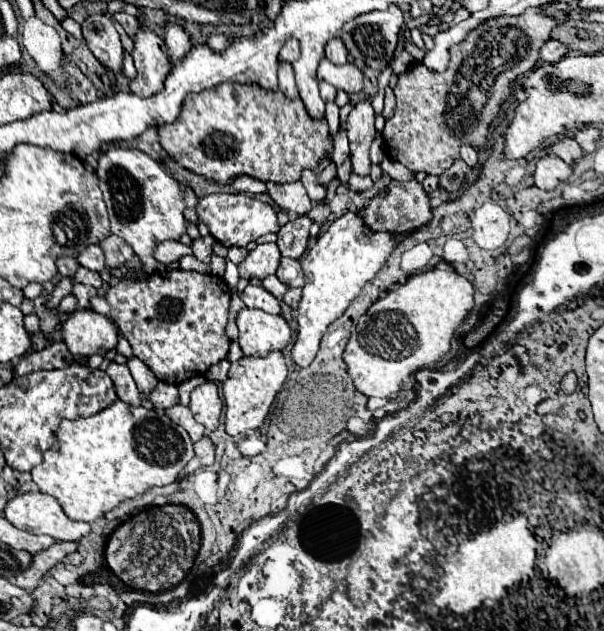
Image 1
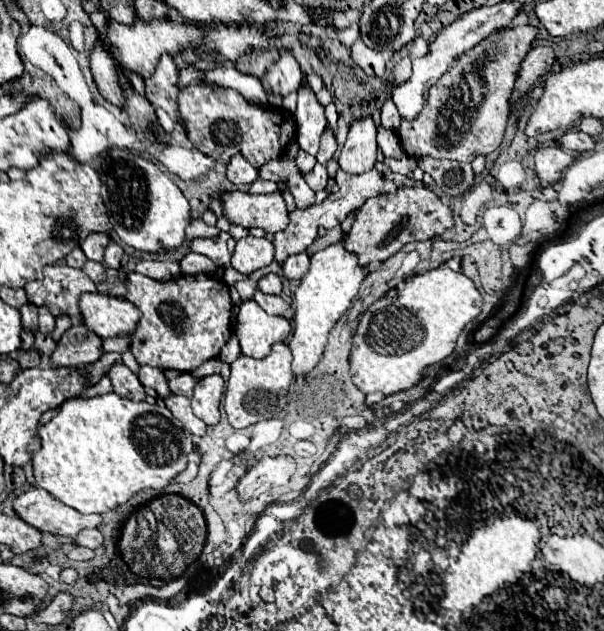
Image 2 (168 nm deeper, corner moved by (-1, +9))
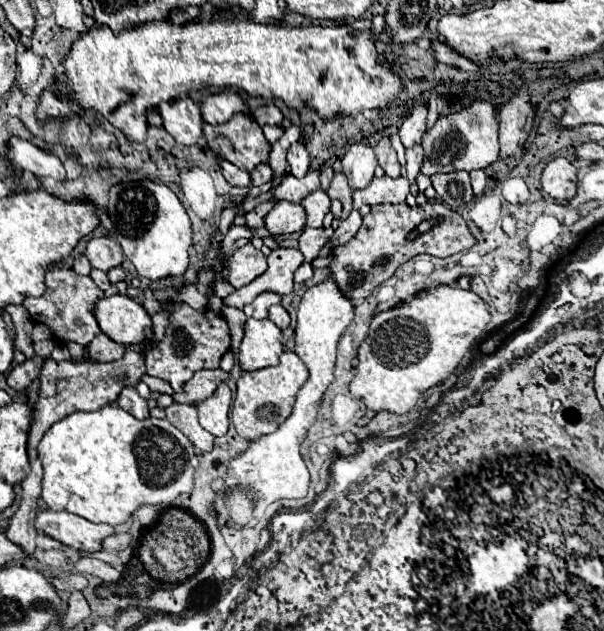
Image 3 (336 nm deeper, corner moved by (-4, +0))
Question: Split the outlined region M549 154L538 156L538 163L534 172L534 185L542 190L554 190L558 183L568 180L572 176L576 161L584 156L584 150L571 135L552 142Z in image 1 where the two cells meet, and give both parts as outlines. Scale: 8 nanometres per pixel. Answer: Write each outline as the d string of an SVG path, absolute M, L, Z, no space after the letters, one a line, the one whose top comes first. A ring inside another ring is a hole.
M571 135L552 142L548 151L558 156L558 158L562 158L570 166L574 166L576 161L581 160L584 156L584 150L582 150L580 144Z
M549 153L546 156L540 154L538 163L534 162L536 167L534 172L534 185L542 190L554 190L558 183L568 180L572 176L573 166L566 164L562 158Z

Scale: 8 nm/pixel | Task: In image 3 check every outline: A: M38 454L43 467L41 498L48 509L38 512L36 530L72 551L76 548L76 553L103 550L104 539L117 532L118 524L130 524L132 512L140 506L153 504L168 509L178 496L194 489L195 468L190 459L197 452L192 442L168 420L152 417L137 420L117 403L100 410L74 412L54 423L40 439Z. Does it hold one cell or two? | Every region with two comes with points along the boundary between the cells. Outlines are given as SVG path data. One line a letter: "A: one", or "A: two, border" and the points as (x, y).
A: two, border (48, 509), (70, 511), (91, 521), (109, 523), (116, 528)

